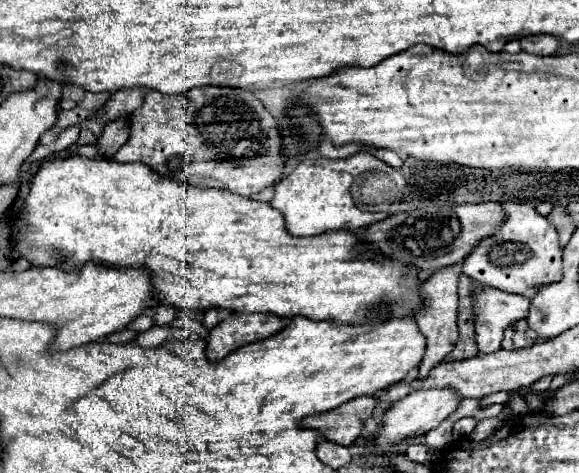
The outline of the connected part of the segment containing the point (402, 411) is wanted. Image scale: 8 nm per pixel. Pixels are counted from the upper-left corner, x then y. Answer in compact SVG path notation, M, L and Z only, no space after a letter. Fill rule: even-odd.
M444 387L444 389L420 389L420 391L412 391L408 393L404 399L396 401L392 405L392 409L388 409L382 417L382 429L376 433L374 437L374 447L376 451L380 451L382 455L392 453L392 447L396 443L400 443L406 437L418 437L428 433L430 429L436 429L444 419L448 419L460 405L462 397L456 389L452 387Z

